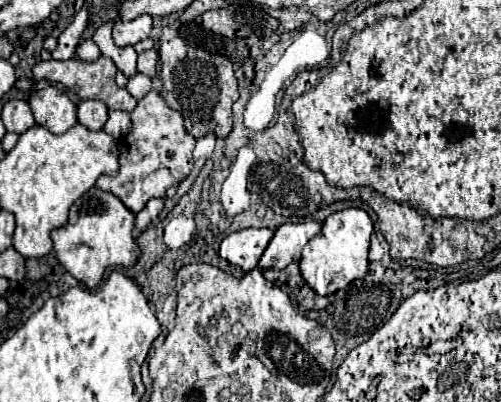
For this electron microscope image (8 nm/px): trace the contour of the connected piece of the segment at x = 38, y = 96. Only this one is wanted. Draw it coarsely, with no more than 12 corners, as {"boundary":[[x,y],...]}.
{"boundary":[[53,85],[35,91],[35,123],[59,135],[77,125],[77,105]]}

